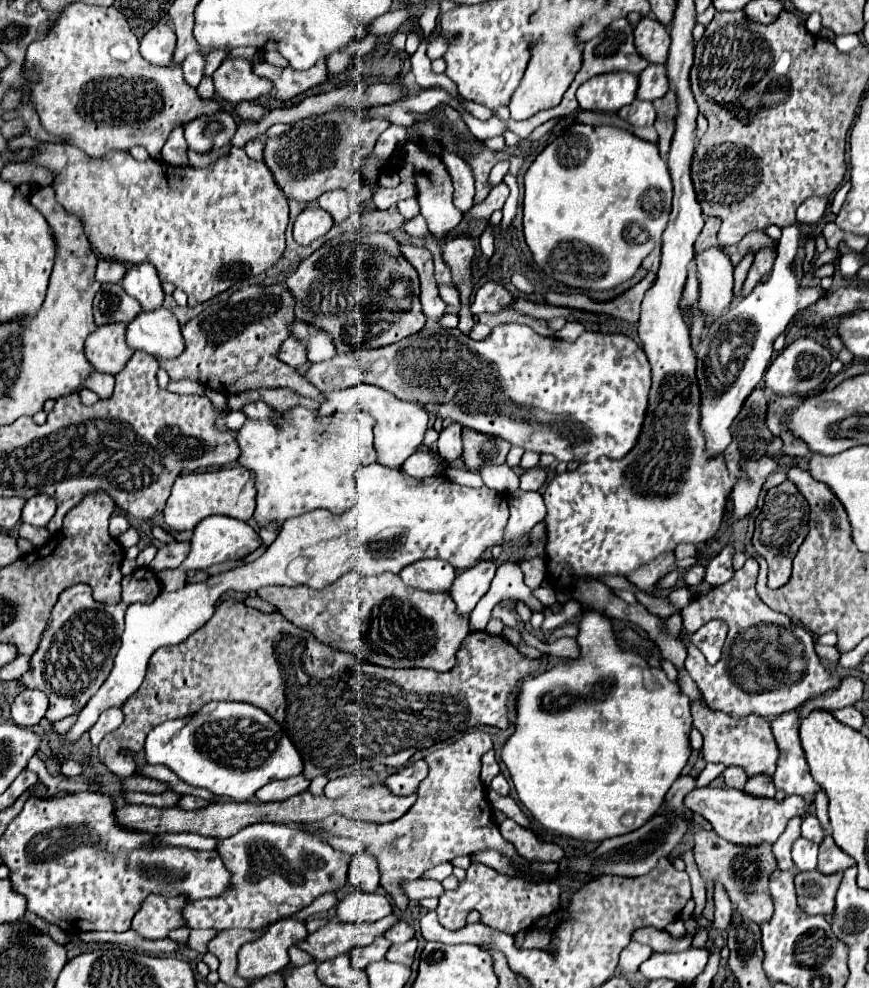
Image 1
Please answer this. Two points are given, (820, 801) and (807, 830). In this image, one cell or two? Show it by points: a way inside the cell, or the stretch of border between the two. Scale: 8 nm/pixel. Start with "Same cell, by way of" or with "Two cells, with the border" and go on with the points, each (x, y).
Two cells, with the border (815, 814), (818, 818), (818, 821), (820, 821), (820, 823), (822, 824), (822, 827), (825, 830), (829, 831)

